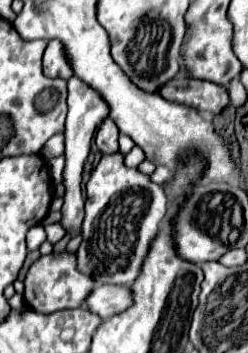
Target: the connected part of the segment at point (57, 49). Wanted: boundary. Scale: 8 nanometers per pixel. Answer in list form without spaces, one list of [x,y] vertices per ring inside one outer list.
[[[54,39],[48,43],[48,47],[44,51],[42,71],[46,77],[62,77],[62,79],[72,77],[70,67],[66,67],[66,59],[62,59],[62,43],[58,43]]]

